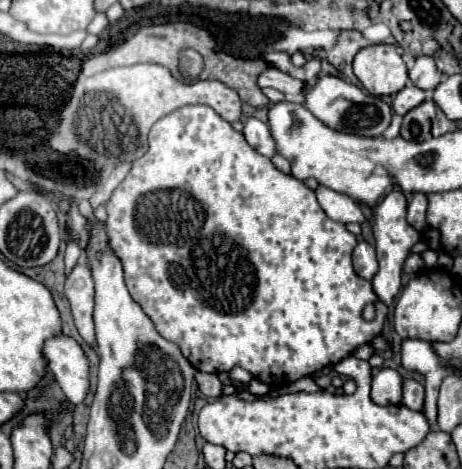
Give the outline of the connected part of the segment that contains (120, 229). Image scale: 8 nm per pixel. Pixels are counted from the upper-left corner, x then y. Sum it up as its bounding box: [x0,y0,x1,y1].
[106,105,388,387]

